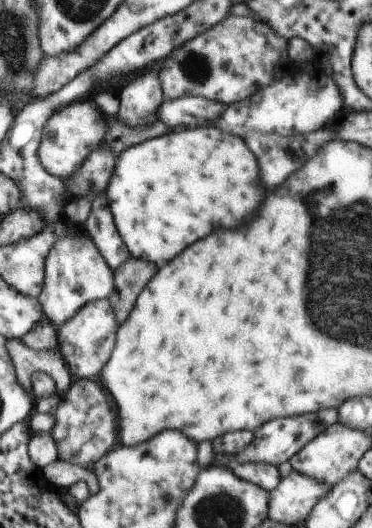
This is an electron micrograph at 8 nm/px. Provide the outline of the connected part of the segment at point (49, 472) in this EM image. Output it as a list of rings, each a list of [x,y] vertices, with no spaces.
[[[59,458],[46,465],[42,472],[45,480],[58,491],[62,488],[68,489],[69,486],[81,480],[89,484],[90,494],[96,494],[99,489],[99,480],[94,471],[61,461]]]

